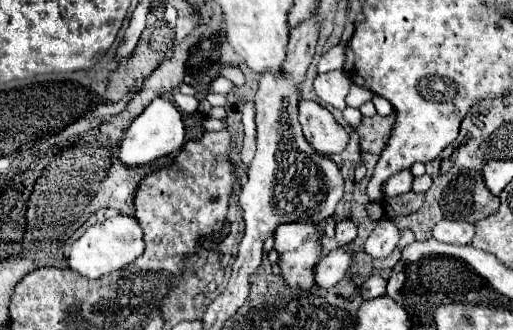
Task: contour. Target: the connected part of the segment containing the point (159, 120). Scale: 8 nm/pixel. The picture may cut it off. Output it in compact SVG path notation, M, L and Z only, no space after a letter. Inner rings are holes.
M155 98L129 126L129 130L125 132L121 146L119 146L119 162L127 164L129 168L141 166L141 164L149 164L157 158L163 158L171 152L177 152L183 146L183 138L185 138L185 128L183 128L183 120L181 120L181 112L165 98Z

